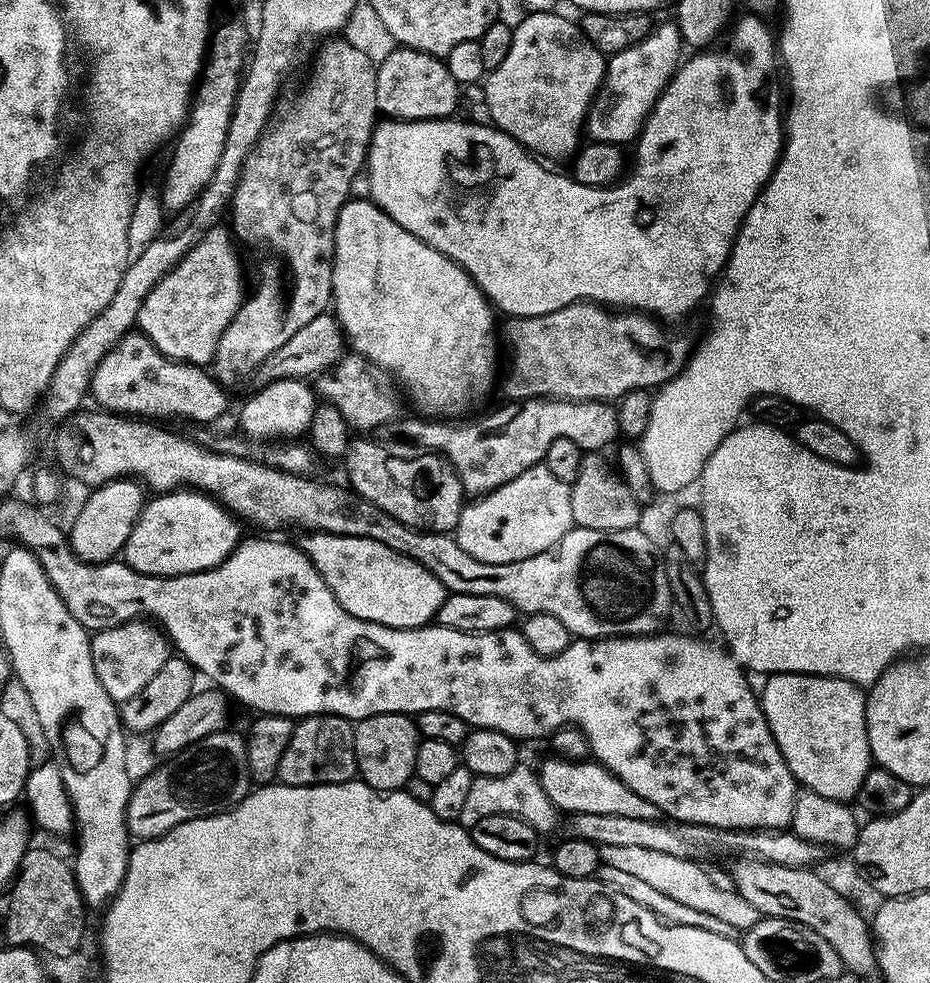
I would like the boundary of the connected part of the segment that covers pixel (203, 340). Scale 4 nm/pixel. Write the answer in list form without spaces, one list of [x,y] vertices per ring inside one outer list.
[[[213,226],[203,233],[192,249],[160,279],[158,286],[154,286],[150,294],[146,294],[146,302],[142,302],[142,310],[136,319],[139,331],[144,333],[145,338],[163,356],[181,364],[211,365],[212,359],[216,357],[218,338],[222,338],[226,326],[230,326],[234,314],[244,303],[246,284],[244,288],[244,272],[240,269],[237,245],[229,229],[220,227]]]

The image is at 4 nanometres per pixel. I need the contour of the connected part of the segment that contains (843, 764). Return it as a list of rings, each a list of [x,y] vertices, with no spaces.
[[[776,670],[769,676],[772,677],[765,682],[764,689],[758,692],[760,709],[764,712],[766,722],[774,734],[774,742],[778,742],[778,750],[782,750],[782,758],[786,758],[786,766],[790,766],[797,785],[814,794],[822,794],[822,798],[855,801],[858,786],[862,786],[862,778],[866,778],[868,769],[874,764],[866,730],[865,689],[840,676],[808,676],[799,670]]]

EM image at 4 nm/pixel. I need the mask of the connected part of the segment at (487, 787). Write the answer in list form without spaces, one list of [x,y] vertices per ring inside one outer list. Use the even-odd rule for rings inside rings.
[[[517,766],[514,770],[510,770],[510,774],[502,774],[498,778],[475,777],[473,785],[470,786],[470,794],[463,803],[458,823],[461,828],[471,830],[474,826],[478,826],[478,822],[482,822],[482,818],[491,816],[522,818],[522,822],[529,824],[535,832],[545,834],[544,832],[555,830],[558,810],[550,802],[550,798],[546,798],[546,790],[542,790],[537,769]]]

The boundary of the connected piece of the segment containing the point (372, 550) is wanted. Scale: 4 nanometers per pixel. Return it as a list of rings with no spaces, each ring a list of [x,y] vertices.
[[[308,532],[304,536],[302,550],[316,567],[324,584],[347,612],[363,620],[381,624],[387,628],[423,628],[435,621],[438,610],[450,593],[428,569],[418,561],[396,553],[380,542],[364,537],[336,536],[334,533]]]

